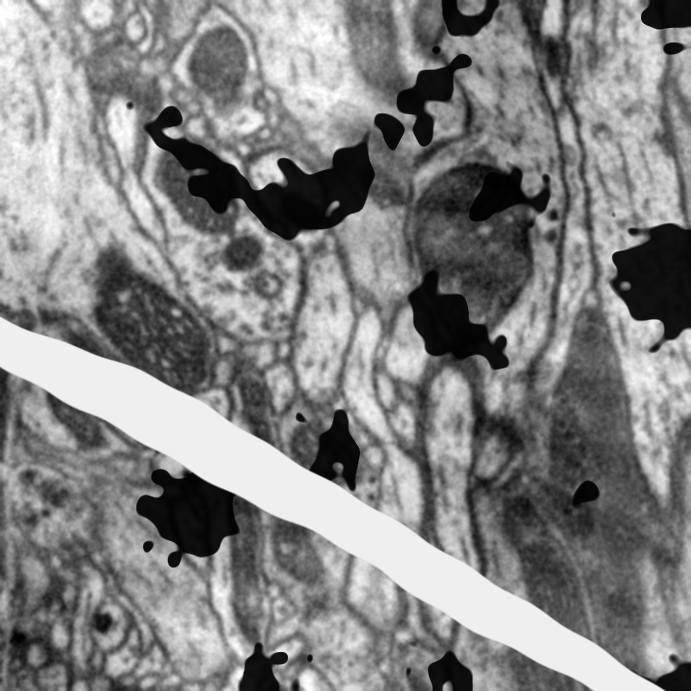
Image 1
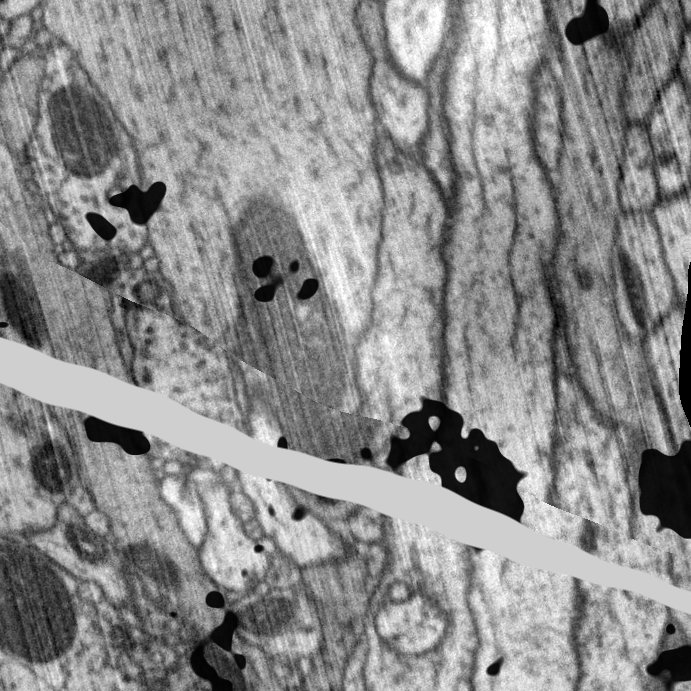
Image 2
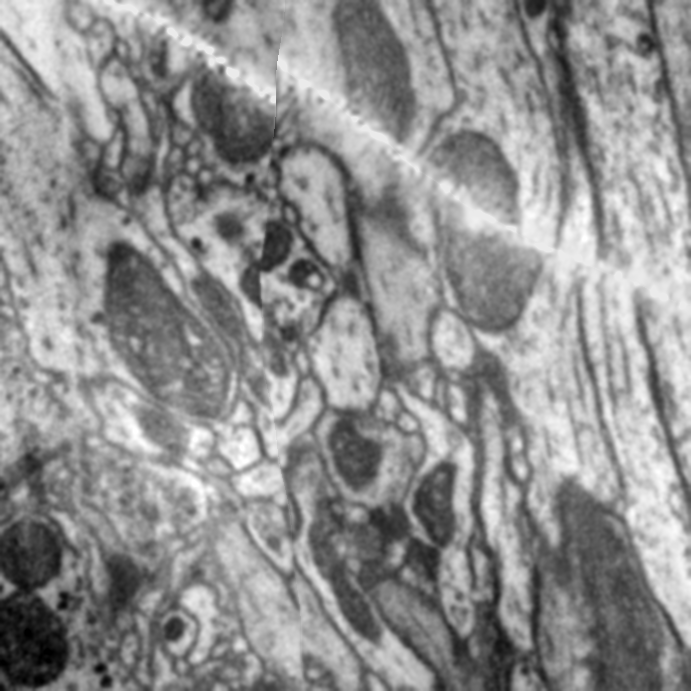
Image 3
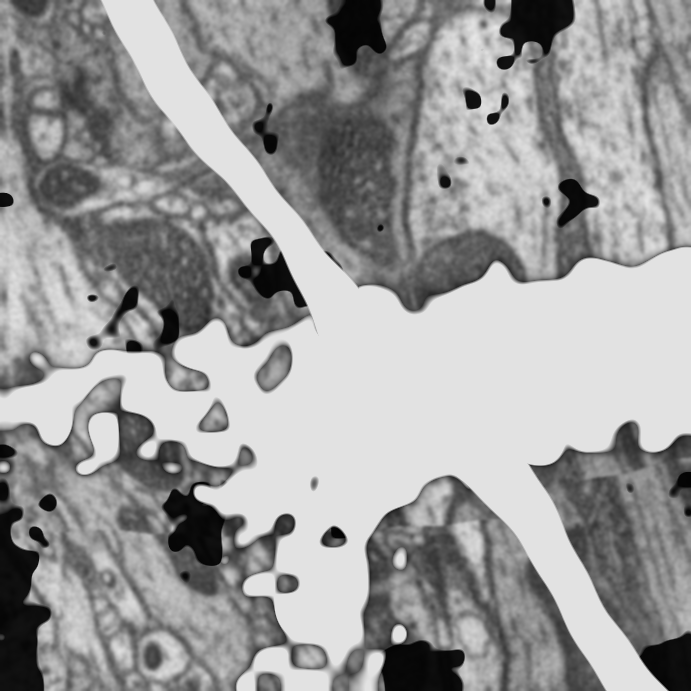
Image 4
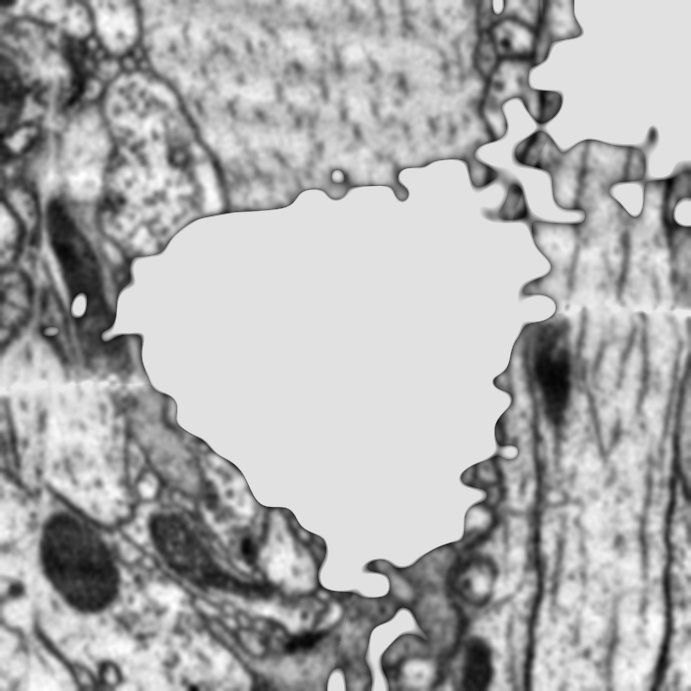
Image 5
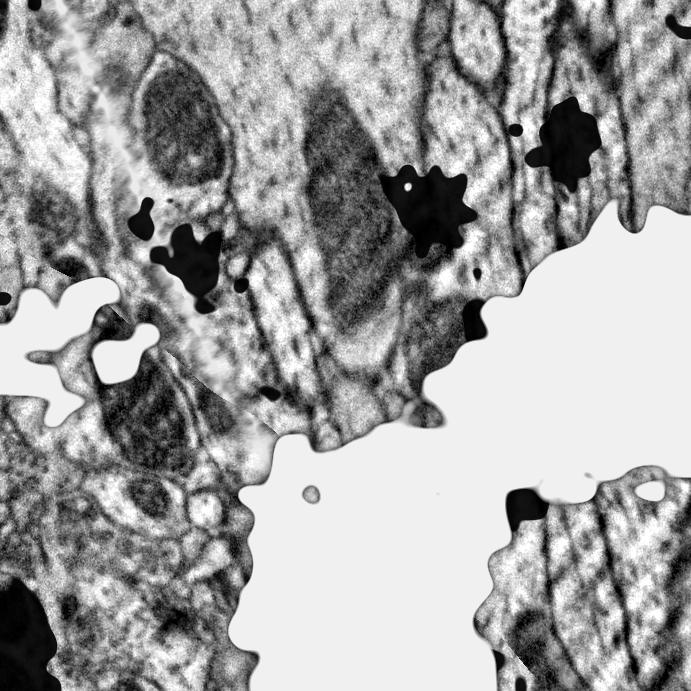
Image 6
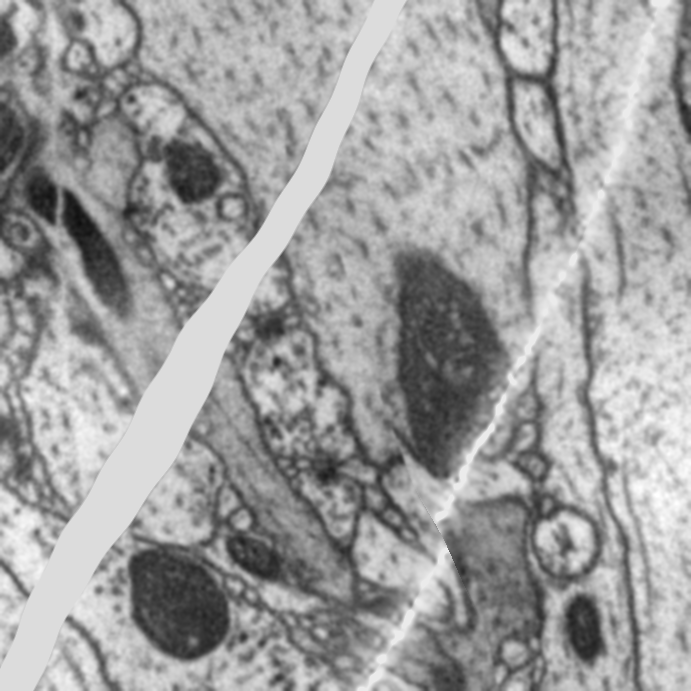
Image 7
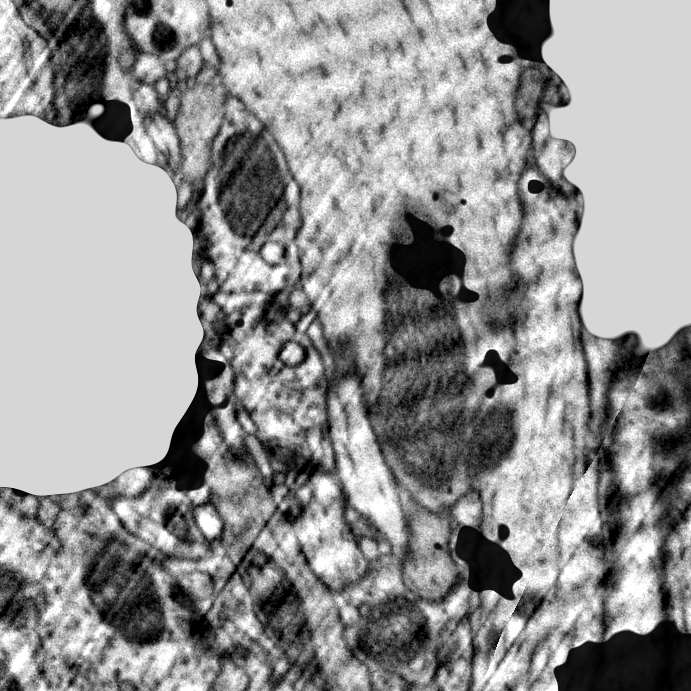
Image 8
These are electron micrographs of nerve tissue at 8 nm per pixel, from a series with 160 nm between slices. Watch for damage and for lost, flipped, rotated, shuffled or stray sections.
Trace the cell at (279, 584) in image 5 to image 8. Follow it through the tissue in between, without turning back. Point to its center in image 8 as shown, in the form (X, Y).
(332, 546)

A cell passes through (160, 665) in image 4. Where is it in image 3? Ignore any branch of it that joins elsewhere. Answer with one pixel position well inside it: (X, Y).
(180, 629)

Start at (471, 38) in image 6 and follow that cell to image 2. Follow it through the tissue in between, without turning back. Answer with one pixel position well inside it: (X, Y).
(404, 106)

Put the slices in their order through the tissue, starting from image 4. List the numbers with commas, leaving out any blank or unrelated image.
4, 1, 3, 6, 8, 2, 7, 5

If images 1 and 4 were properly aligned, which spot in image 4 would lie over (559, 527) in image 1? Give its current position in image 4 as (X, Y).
(608, 574)

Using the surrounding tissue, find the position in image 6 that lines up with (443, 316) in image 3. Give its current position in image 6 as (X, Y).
(387, 383)

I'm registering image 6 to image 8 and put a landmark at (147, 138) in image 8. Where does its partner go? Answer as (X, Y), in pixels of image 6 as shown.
(67, 109)

